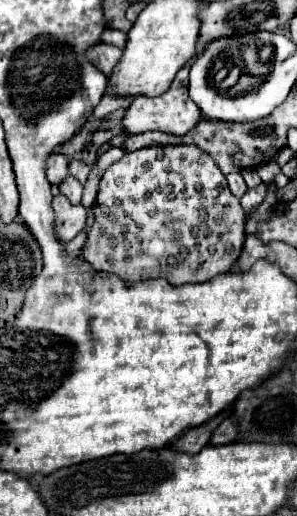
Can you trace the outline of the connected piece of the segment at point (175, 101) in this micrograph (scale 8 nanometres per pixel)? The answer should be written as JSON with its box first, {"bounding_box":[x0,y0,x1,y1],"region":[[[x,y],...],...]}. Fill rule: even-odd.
{"bounding_box":[124,65,200,135],"region":[[[186,65],[176,73],[176,79],[172,81],[172,87],[166,93],[158,97],[138,95],[132,99],[124,115],[124,131],[130,135],[144,133],[144,131],[164,131],[172,135],[186,135],[188,131],[192,131],[192,127],[196,127],[198,121],[200,121],[200,109],[188,97],[188,65]]]}

